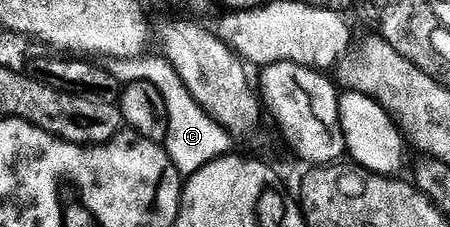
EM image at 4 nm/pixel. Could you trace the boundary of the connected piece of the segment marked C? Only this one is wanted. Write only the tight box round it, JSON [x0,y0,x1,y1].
[129,57,232,175]

